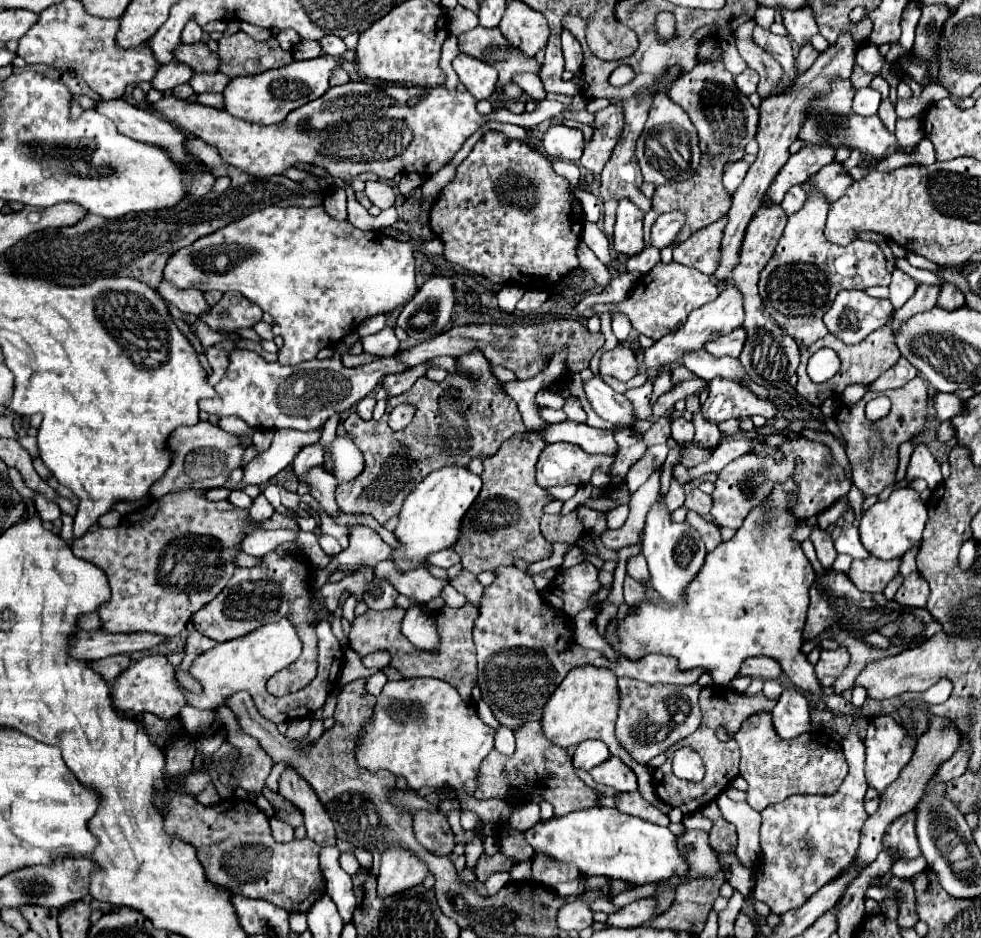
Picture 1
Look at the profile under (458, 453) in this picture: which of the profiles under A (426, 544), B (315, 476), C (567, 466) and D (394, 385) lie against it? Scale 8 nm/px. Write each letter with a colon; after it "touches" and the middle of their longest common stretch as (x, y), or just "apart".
A: touches (424, 478)
B: touches (335, 500)
C: apart
D: touches (408, 389)

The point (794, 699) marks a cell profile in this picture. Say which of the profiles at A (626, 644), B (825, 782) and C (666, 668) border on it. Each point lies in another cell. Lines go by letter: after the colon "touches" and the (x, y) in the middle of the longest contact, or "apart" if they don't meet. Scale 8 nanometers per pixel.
A: touches (799, 689)
B: touches (791, 738)
C: apart

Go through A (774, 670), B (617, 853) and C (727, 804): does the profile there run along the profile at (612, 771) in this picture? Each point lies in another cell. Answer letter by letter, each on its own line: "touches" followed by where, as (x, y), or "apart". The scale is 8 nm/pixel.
A: apart
B: apart
C: apart

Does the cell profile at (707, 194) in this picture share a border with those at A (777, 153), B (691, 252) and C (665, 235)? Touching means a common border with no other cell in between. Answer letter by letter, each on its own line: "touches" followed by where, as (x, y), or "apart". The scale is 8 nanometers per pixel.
A: touches (730, 205)
B: touches (698, 229)
C: touches (683, 222)

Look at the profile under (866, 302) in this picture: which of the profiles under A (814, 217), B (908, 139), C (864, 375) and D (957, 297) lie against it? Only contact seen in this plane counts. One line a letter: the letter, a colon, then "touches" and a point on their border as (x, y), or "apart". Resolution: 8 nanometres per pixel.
A: touches (831, 304)
B: apart
C: touches (857, 342)
D: apart

